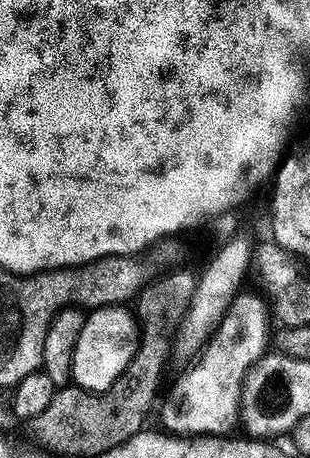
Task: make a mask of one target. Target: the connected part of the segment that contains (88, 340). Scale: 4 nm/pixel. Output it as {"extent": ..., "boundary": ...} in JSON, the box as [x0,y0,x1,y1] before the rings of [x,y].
{"extent":[72,304,142,393],"boundary":[[[123,304],[93,308],[82,323],[78,347],[74,347],[72,381],[85,393],[104,393],[126,371],[142,340],[142,326],[133,310]]]}

